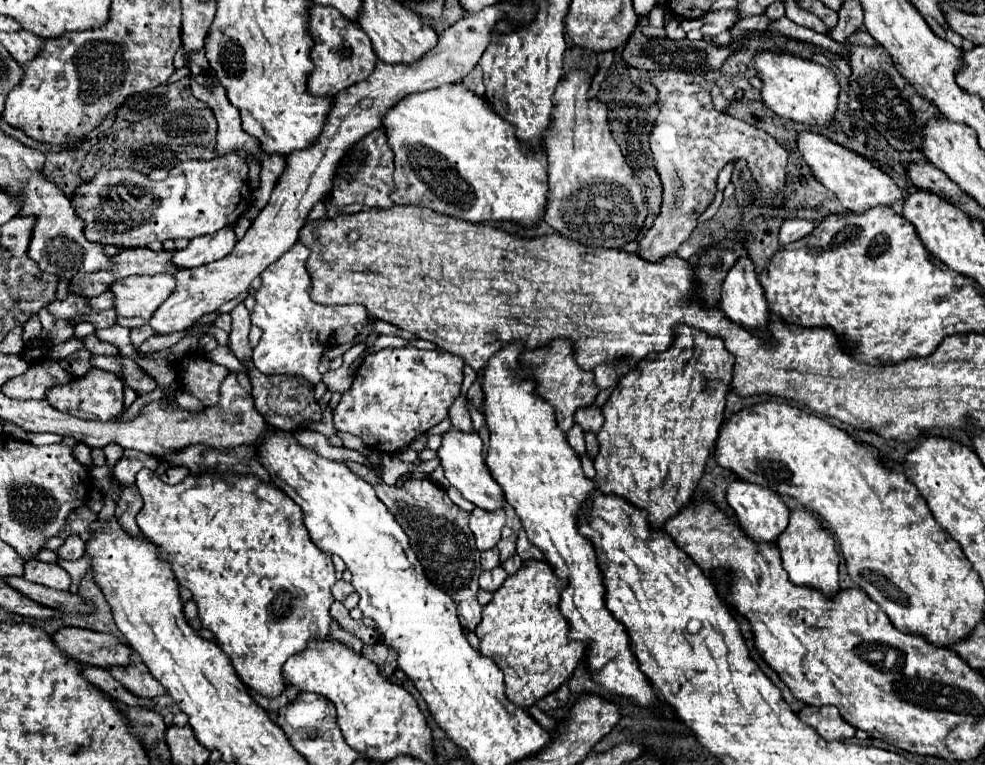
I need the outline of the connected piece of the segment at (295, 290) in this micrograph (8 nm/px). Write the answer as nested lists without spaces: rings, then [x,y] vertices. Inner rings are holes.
[[[297,242],[277,262],[261,274],[263,284],[255,294],[255,308],[251,324],[263,330],[263,336],[253,350],[253,366],[263,374],[291,374],[301,376],[313,386],[321,382],[317,372],[319,360],[333,336],[341,326],[357,326],[367,322],[367,310],[361,304],[327,306],[311,300],[311,274],[307,270],[309,246]]]

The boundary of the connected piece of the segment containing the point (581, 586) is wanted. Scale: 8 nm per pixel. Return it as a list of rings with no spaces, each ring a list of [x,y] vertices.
[[[519,344],[505,346],[493,354],[483,370],[485,420],[491,432],[485,462],[503,488],[507,504],[511,504],[521,518],[529,542],[545,552],[555,576],[569,582],[561,592],[559,610],[567,618],[569,638],[587,642],[591,678],[605,690],[627,696],[637,706],[661,708],[651,682],[647,682],[647,676],[639,670],[639,662],[635,662],[625,626],[615,620],[605,606],[605,586],[597,566],[595,546],[579,534],[577,520],[585,500],[595,492],[595,484],[583,474],[579,456],[557,428],[555,410],[533,394],[535,384],[527,380],[529,372],[519,366],[519,354]]]

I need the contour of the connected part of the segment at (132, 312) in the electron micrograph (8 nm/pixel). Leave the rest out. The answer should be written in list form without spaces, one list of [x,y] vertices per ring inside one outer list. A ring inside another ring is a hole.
[[[171,274],[129,276],[111,284],[115,292],[117,324],[127,328],[143,326],[151,320],[155,310],[171,296],[177,280]]]

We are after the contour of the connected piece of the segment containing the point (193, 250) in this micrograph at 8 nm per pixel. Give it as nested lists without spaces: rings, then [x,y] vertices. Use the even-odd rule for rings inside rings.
[[[225,226],[223,230],[217,230],[215,234],[199,236],[189,242],[187,248],[175,252],[173,264],[185,266],[185,268],[195,268],[201,264],[209,264],[213,260],[223,258],[227,252],[235,248],[235,226]]]

